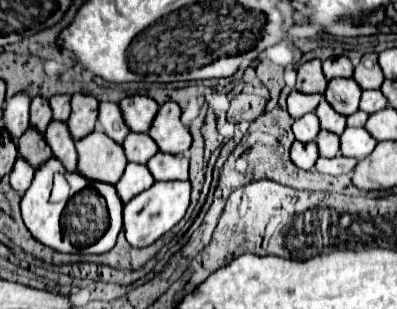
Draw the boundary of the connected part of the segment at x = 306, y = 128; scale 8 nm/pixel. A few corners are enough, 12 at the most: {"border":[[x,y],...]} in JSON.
{"border":[[314,113],[294,121],[294,137],[302,143],[314,141],[320,131]]}

